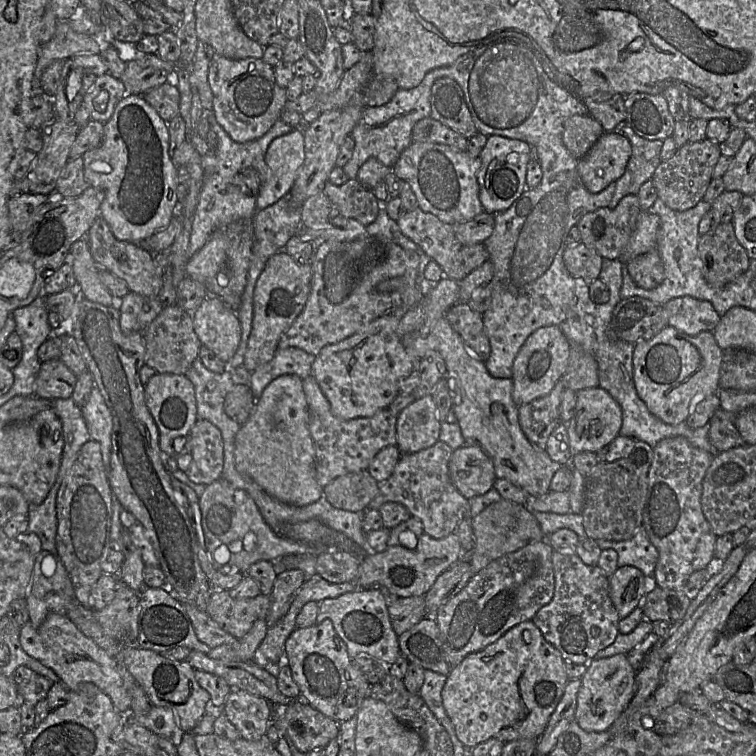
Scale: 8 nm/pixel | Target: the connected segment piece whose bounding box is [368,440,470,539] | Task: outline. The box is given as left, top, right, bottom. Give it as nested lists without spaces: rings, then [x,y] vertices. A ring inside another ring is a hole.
[[[438,440],[433,446],[415,453],[402,453],[392,475],[380,482],[379,493],[370,502],[368,509],[379,509],[386,502],[404,505],[411,516],[421,520],[424,532],[435,539],[453,533],[458,523],[469,517],[470,503],[453,485],[449,462],[453,449]]]

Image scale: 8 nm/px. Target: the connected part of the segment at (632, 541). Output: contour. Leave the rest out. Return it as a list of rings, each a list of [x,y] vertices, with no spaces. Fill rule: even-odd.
[[[642,525],[637,528],[633,536],[628,540],[609,541],[609,540],[597,539],[595,541],[601,550],[613,549],[617,552],[618,554],[617,566],[618,567],[625,566],[625,565],[634,566],[638,568],[639,570],[641,570],[641,572],[646,578],[651,579],[651,584],[656,585],[654,581],[654,569],[655,569],[655,566],[659,557],[659,553],[656,547],[650,542],[647,536],[647,533]]]

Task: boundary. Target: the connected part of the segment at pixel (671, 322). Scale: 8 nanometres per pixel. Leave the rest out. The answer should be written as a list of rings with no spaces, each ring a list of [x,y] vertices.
[[[691,296],[674,298],[663,304],[663,307],[668,325],[690,336],[713,331],[721,318],[710,302]]]

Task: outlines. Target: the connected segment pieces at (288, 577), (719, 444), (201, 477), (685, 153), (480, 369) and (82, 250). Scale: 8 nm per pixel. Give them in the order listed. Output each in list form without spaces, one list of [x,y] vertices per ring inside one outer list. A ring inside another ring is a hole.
[[[299,569],[286,570],[277,575],[270,594],[271,606],[266,618],[267,627],[273,626],[287,614],[304,582],[304,573]]]
[[[718,408],[710,418],[708,437],[716,453],[745,445],[734,424],[735,416],[736,413]]]
[[[198,419],[190,430],[192,462],[188,477],[208,485],[222,476],[224,445],[220,429],[208,420]]]
[[[707,137],[703,141],[688,142],[677,149],[674,156],[662,161],[653,174],[652,181],[658,198],[676,211],[685,211],[695,207],[703,199],[713,179],[713,169],[720,156],[720,144]]]
[[[445,316],[441,317],[428,336],[420,336],[419,331],[406,334],[402,343],[407,354],[419,370],[420,360],[430,350],[437,350],[446,364],[447,385],[452,396],[452,406],[461,428],[466,444],[479,446],[493,461],[496,478],[506,479],[528,493],[530,498],[540,497],[550,491],[550,483],[562,465],[552,460],[545,449],[539,448],[529,441],[519,423],[519,407],[512,398],[514,387],[511,378],[495,378],[486,368],[484,361],[472,354],[461,336],[452,328]]]
[[[86,237],[79,239],[71,246],[66,263],[72,265],[80,296],[119,309],[122,298],[113,296],[100,281],[100,267],[92,258]]]

